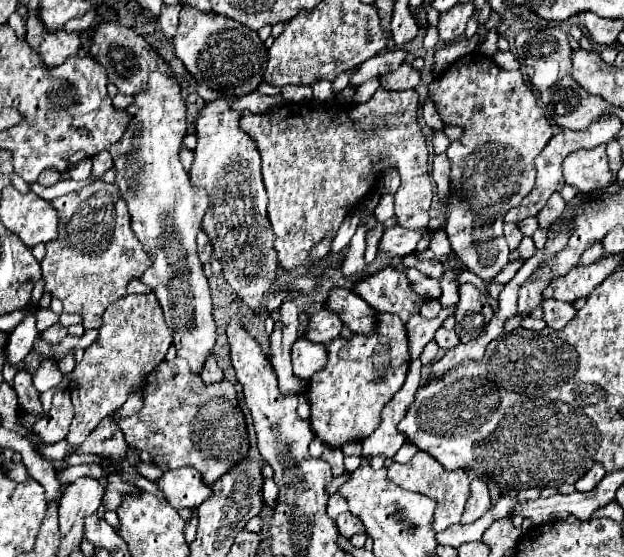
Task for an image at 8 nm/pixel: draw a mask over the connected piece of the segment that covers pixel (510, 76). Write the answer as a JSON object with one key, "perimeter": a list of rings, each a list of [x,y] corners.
{"perimeter":[[[477,51],[457,59],[441,79],[433,81],[429,97],[435,101],[443,123],[463,129],[461,137],[447,149],[453,193],[445,201],[445,231],[469,271],[489,283],[509,261],[503,235],[505,213],[533,189],[533,161],[554,135],[552,124],[525,85],[521,71],[505,71]]]}

